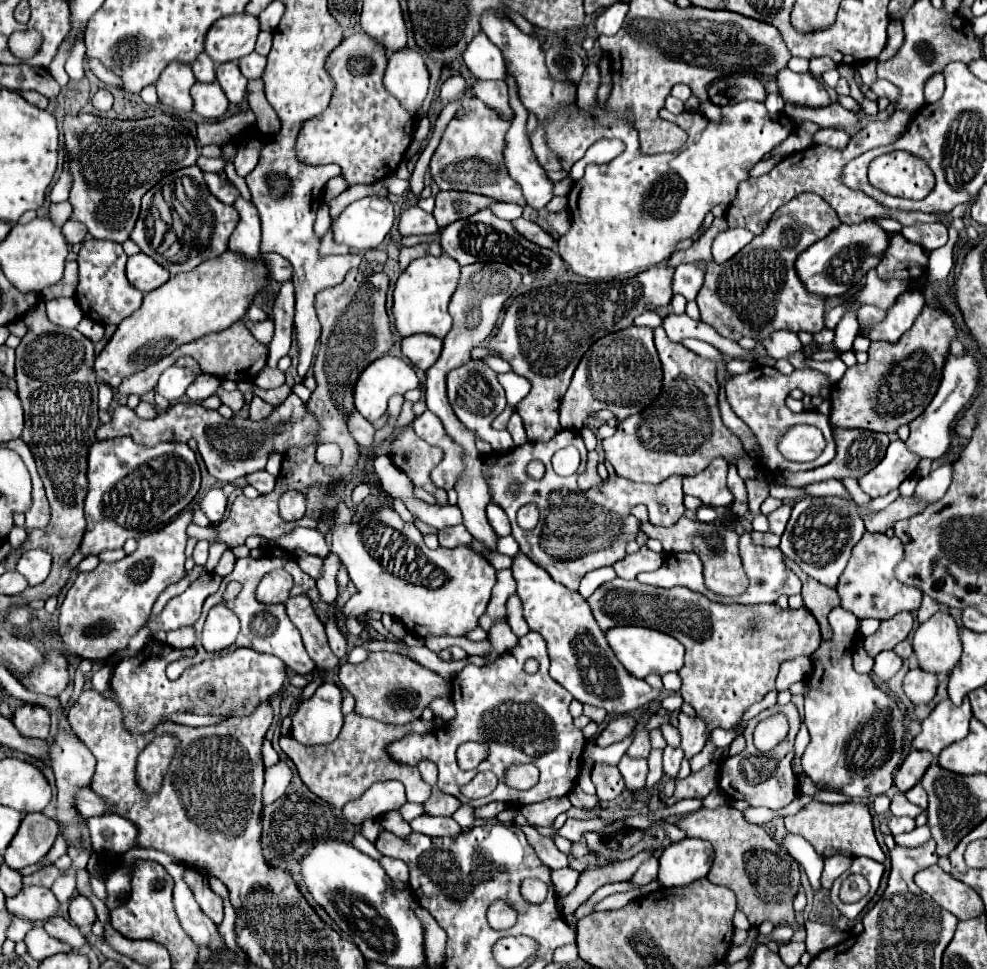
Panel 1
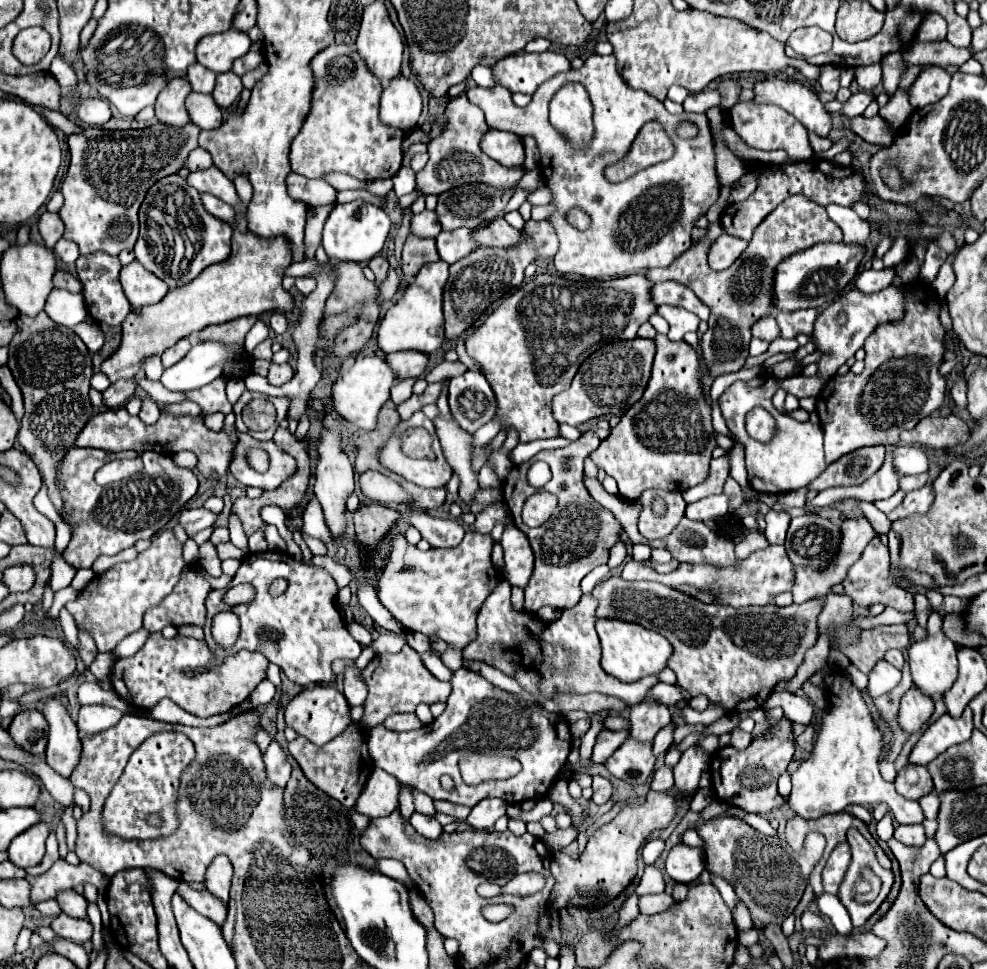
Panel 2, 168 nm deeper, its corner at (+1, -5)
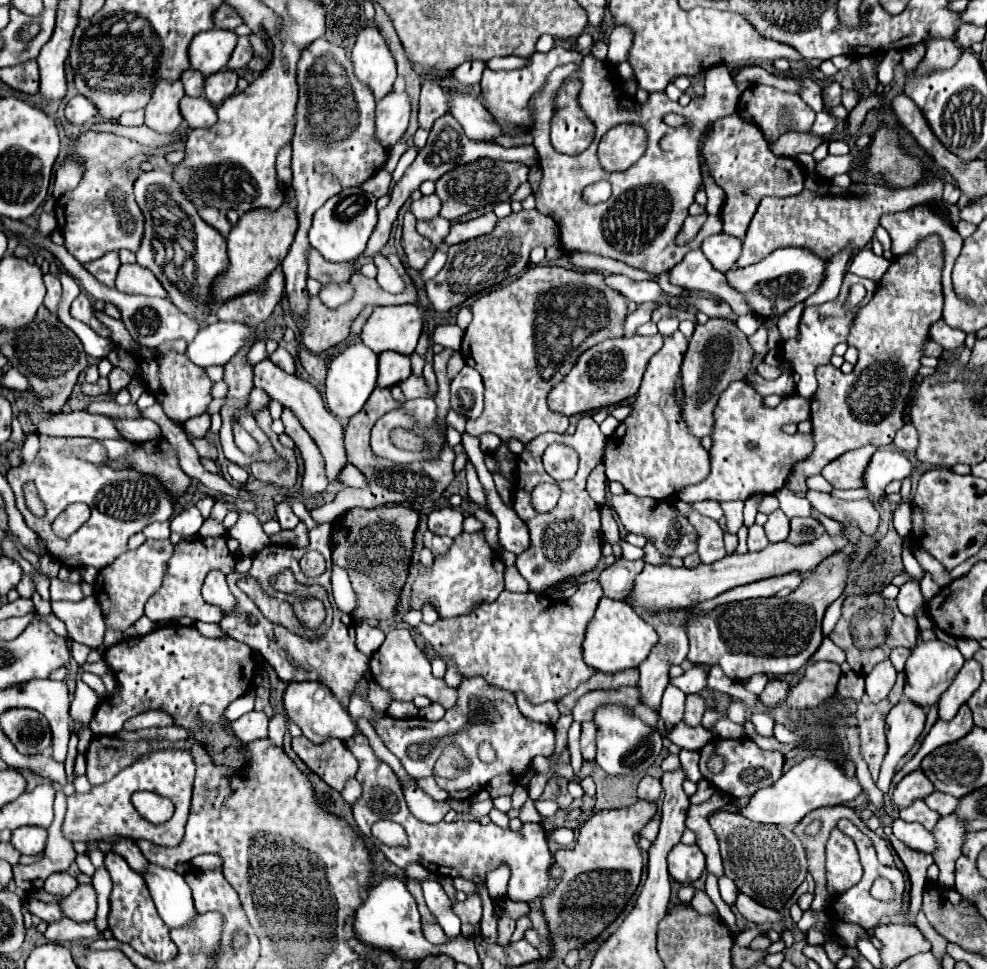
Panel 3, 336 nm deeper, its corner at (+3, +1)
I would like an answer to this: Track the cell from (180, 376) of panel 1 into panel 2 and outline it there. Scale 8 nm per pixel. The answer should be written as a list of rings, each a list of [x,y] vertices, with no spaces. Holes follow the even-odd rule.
[[[198,342],[172,368],[166,368],[160,382],[174,392],[196,390],[222,376],[224,364],[230,360],[232,348],[216,342]]]

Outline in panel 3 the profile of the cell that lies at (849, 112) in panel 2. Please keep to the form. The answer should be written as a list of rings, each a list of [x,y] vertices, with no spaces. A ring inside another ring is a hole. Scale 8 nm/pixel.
[[[818,112],[816,122],[814,122],[814,134],[818,136],[828,136],[836,128],[836,118],[830,112]]]

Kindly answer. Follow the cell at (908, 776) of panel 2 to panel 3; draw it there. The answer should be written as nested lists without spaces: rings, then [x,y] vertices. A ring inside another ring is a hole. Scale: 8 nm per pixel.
[[[918,768],[914,772],[910,772],[908,776],[904,776],[898,786],[892,792],[892,800],[902,808],[908,806],[914,800],[924,800],[926,796],[930,796],[934,792],[932,782],[924,776],[924,772]]]

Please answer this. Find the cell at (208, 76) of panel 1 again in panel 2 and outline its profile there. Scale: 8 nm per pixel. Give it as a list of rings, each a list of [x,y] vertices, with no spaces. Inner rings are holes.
[[[192,64],[188,68],[188,82],[192,86],[192,92],[202,92],[202,94],[210,94],[212,88],[214,88],[214,82],[216,82],[216,74],[210,72],[208,68],[202,68],[200,64]]]

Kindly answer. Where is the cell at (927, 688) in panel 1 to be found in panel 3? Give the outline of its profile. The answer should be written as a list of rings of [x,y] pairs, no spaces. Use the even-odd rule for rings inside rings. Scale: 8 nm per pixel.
[[[902,698],[890,710],[890,714],[886,718],[888,754],[884,758],[880,778],[876,782],[876,786],[882,790],[882,794],[886,794],[890,790],[894,766],[914,746],[914,742],[918,740],[918,736],[924,730],[924,722],[926,722],[926,710],[922,710],[922,706],[918,706],[914,702],[908,702],[908,698]]]

